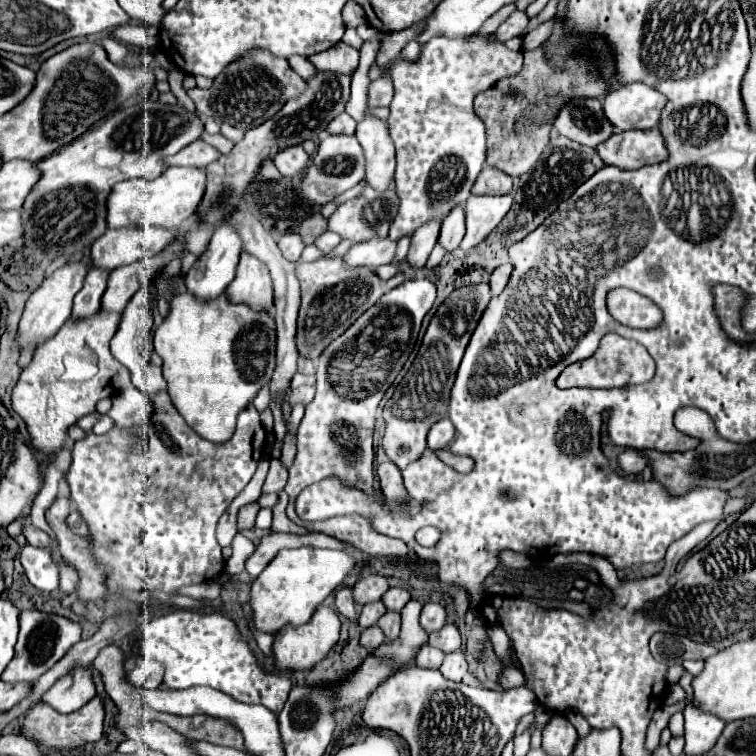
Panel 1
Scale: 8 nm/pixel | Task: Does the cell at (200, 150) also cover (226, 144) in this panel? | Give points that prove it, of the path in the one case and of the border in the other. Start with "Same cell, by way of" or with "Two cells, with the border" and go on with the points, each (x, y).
Two cells, with the border (201, 138), (204, 139), (204, 141), (210, 143), (210, 145), (216, 147), (216, 149), (218, 149), (218, 151), (221, 151), (223, 154)

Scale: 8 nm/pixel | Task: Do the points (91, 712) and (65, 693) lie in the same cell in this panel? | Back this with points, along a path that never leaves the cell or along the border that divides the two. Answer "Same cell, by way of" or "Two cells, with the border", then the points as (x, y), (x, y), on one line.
Two cells, with the border (42, 701), (51, 705), (61, 714), (70, 714), (81, 709), (88, 701), (97, 696)

